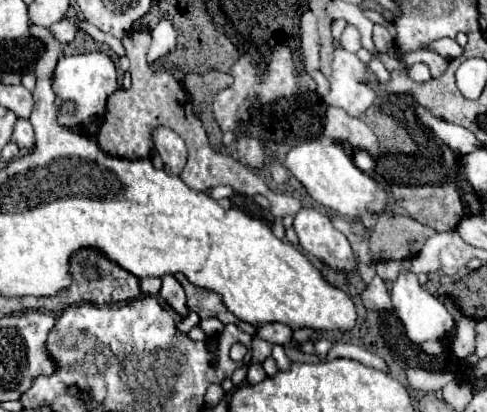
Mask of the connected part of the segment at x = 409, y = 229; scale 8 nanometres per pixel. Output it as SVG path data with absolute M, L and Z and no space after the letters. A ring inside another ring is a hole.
M393 215L389 219L379 219L375 229L369 233L367 243L371 249L371 259L379 261L403 261L417 251L421 251L427 241L429 231L423 231L423 225L415 219Z

